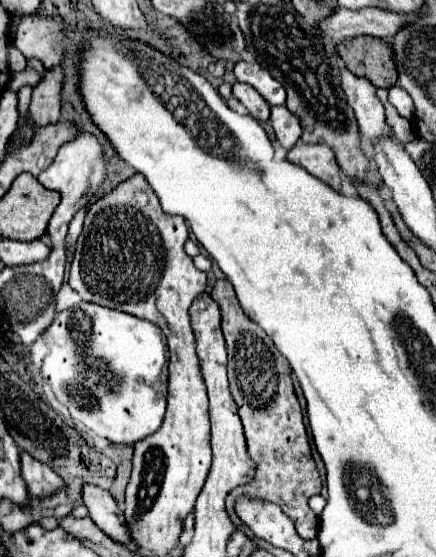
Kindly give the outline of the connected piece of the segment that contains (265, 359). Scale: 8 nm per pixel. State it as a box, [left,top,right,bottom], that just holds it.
[211,280,321,540]

